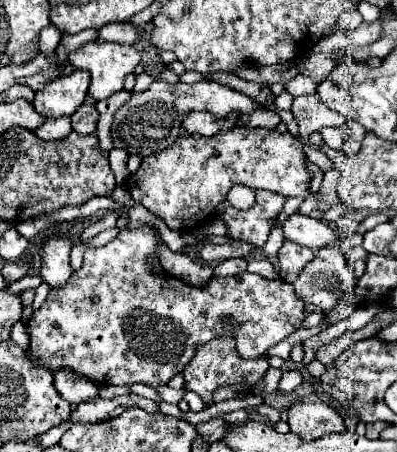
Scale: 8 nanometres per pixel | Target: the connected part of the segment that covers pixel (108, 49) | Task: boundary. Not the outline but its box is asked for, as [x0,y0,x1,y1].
[69,41,139,101]

